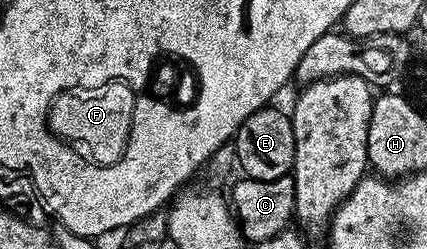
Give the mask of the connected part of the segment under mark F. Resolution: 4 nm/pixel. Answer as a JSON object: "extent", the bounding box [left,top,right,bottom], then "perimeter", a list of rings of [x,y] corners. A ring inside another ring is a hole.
{"extent":[43,81,145,169],"perimeter":[[[107,81],[91,89],[86,87],[84,93],[53,94],[44,107],[43,120],[46,132],[59,140],[65,150],[76,149],[88,151],[88,160],[94,167],[105,169],[114,167],[126,160],[128,139],[126,131],[130,131],[128,123],[134,117],[134,111],[141,105],[145,94],[127,81]]]}

